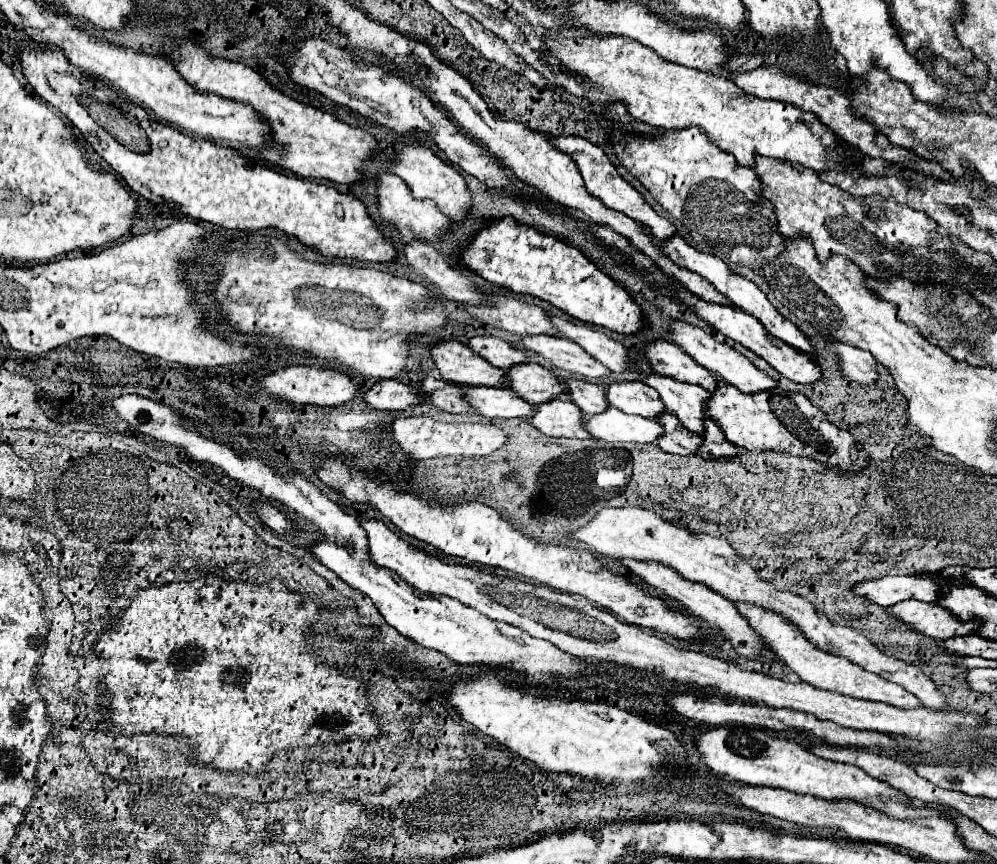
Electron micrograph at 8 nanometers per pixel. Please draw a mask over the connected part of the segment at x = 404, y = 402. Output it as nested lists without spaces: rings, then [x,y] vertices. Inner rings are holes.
[[[379,380],[365,394],[363,400],[367,406],[377,410],[407,410],[413,404],[423,402],[417,394],[417,388],[401,384],[397,380]]]

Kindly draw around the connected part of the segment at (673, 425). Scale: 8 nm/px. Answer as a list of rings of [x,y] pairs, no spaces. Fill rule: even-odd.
[[[665,412],[665,414],[659,414],[655,420],[663,428],[663,434],[657,438],[657,446],[661,450],[665,450],[669,454],[681,454],[681,456],[697,452],[701,438],[697,434],[693,434],[691,430],[685,430],[685,426],[681,426],[681,422],[677,422],[677,418],[673,418],[673,414]]]

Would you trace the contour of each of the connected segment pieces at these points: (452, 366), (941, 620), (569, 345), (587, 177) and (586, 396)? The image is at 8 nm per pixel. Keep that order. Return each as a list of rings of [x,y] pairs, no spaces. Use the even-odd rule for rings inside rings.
[[[439,340],[427,348],[429,356],[437,364],[441,376],[455,384],[469,384],[469,386],[505,386],[505,370],[497,370],[489,362],[485,362],[481,356],[473,354],[467,344],[461,344],[457,340]]]
[[[905,600],[899,604],[893,604],[887,608],[887,612],[895,618],[899,618],[903,624],[911,626],[915,632],[921,632],[929,638],[953,638],[953,636],[965,636],[977,630],[977,622],[957,622],[953,614],[949,614],[945,608],[919,602],[919,600]]]
[[[525,334],[519,338],[519,346],[527,352],[533,352],[545,358],[555,368],[563,368],[569,372],[577,372],[589,378],[601,378],[609,374],[605,366],[601,366],[595,358],[591,358],[579,344],[563,338],[563,336],[549,336],[549,334]]]
[[[545,134],[545,136],[551,140],[551,144],[553,144],[557,150],[569,154],[569,156],[575,160],[575,164],[577,164],[577,168],[579,168],[579,172],[581,172],[581,176],[583,176],[585,188],[589,190],[589,194],[597,196],[605,206],[609,206],[609,208],[613,208],[613,210],[619,210],[619,212],[627,214],[629,218],[633,218],[633,220],[645,224],[645,226],[651,230],[651,234],[653,234],[653,238],[655,238],[657,242],[661,242],[661,240],[665,240],[665,238],[669,238],[669,236],[673,236],[673,234],[677,232],[671,222],[667,222],[665,218],[661,218],[661,216],[643,200],[643,196],[641,196],[629,182],[625,182],[625,180],[619,176],[617,168],[611,164],[611,160],[607,158],[607,154],[603,152],[603,148],[591,144],[589,140],[585,140],[585,138],[581,138],[581,136],[549,136],[549,134]]]
[[[565,380],[565,388],[567,388],[567,396],[569,400],[585,414],[585,416],[593,416],[599,414],[601,410],[607,408],[605,402],[605,390],[597,384],[585,382],[585,380]]]

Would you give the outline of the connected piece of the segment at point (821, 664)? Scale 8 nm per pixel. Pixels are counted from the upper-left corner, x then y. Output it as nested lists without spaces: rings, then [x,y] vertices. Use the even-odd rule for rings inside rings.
[[[737,604],[737,610],[741,610],[741,616],[749,618],[749,624],[753,624],[753,628],[765,638],[765,642],[775,650],[775,654],[793,670],[797,672],[797,676],[819,688],[819,690],[829,690],[829,692],[837,692],[843,696],[851,696],[851,698],[861,698],[861,700],[875,700],[875,702],[885,702],[891,704],[895,708],[919,708],[921,700],[917,696],[913,696],[911,692],[907,692],[905,688],[901,688],[899,684],[893,682],[885,682],[883,678],[879,678],[873,672],[863,670],[861,666],[849,662],[843,656],[833,656],[827,652],[817,650],[813,644],[809,644],[805,640],[805,636],[789,622],[785,622],[781,616],[777,614],[769,614],[757,606],[749,606],[749,604]]]

